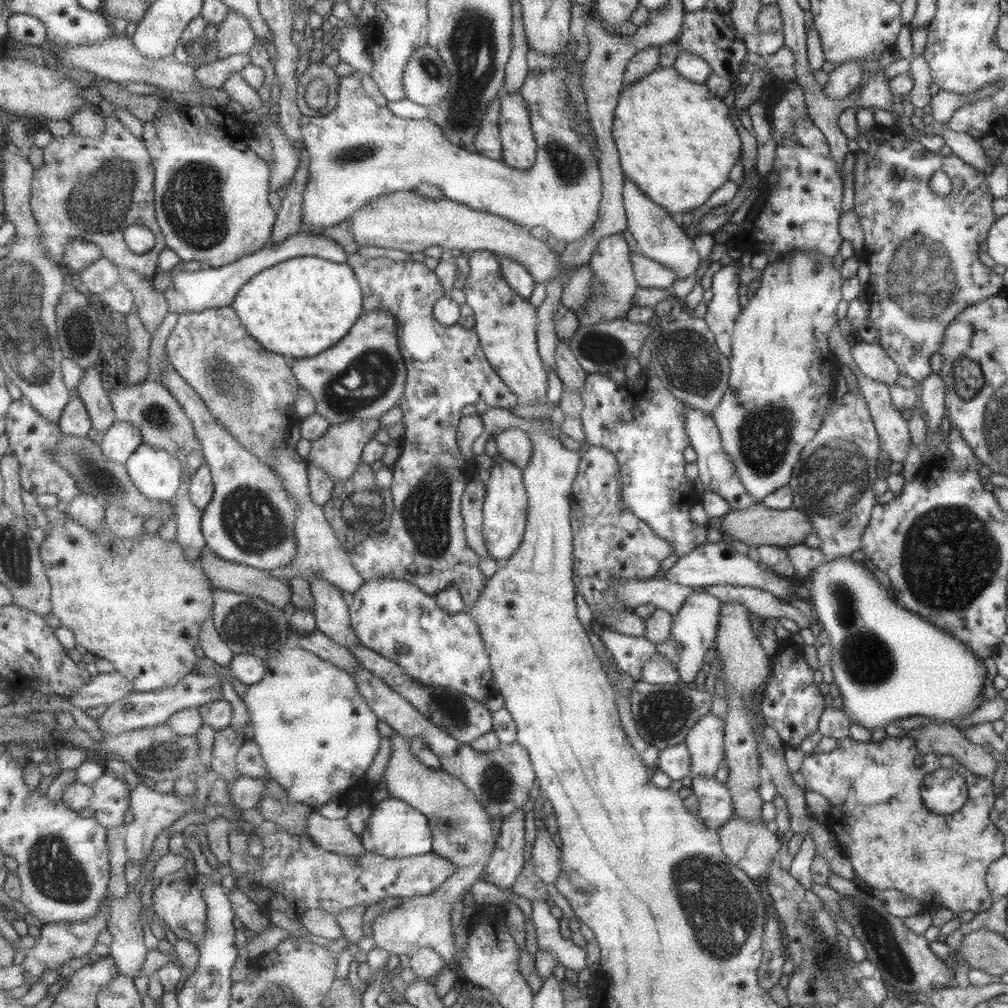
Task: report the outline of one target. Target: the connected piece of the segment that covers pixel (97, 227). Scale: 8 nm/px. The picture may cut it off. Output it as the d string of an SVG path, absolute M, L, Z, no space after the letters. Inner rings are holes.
M116 115L104 116L105 129L101 137L84 138L72 132L68 135L55 137L44 147L43 167L35 169L33 179L32 208L41 231L41 241L47 255L55 263L65 264L67 244L75 239L98 244L104 257L111 259L121 269L135 271L154 277L159 272L159 256L167 248L166 236L159 224L156 213L155 168L153 158L143 139L129 132L129 128ZM133 224L141 224L153 229L156 234L155 248L145 254L135 254L126 243L124 232Z

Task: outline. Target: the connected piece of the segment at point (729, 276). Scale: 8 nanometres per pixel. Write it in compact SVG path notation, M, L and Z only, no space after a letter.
M739 260L730 264L723 264L712 275L710 289L711 299L706 303L706 312L703 321L708 330L713 334L717 349L727 359L730 358L730 339L734 330L737 314L741 312L741 306L737 301L737 288L739 288Z

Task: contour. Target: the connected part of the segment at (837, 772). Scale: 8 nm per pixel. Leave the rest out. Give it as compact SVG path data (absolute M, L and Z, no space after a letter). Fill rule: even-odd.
M905 735L897 737L885 736L881 741L870 740L865 742L855 741L851 739L851 737L841 738L837 740L837 747L828 753L819 752L805 754L798 771L805 780L807 791L817 792L817 794L825 796L825 799L830 806L828 818L825 821L826 826L831 832L834 832L835 839L844 847L844 850L846 850L854 872L872 889L901 890L905 892L905 894L913 897L913 899L921 901L923 910L927 913L935 908L943 907L951 910L955 915L961 914L961 912L965 912L965 910L971 910L974 914L979 914L983 913L991 906L993 898L991 897L991 894L987 893L987 888L985 887L985 874L987 874L990 864L1004 855L1003 841L1005 839L1005 836L1001 834L989 819L989 812L993 809L993 801L995 800L991 778L975 776L973 772L969 772L967 768L962 764L959 764L953 756L947 754L938 755L937 753L931 752L929 752L929 754L918 754L915 752L913 742L911 742ZM937 768L951 768L955 770L959 776L963 777L967 786L967 801L963 804L960 810L957 810L953 814L945 814L941 816L935 815L923 805L923 802L918 797L916 797L916 791L921 784L921 780L925 778L925 774L929 774L930 772L933 772L933 770L937 770Z

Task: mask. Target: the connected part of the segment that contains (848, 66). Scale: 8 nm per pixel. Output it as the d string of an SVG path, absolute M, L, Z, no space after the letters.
M843 62L828 73L822 90L829 100L843 100L860 84L863 77L863 62Z

